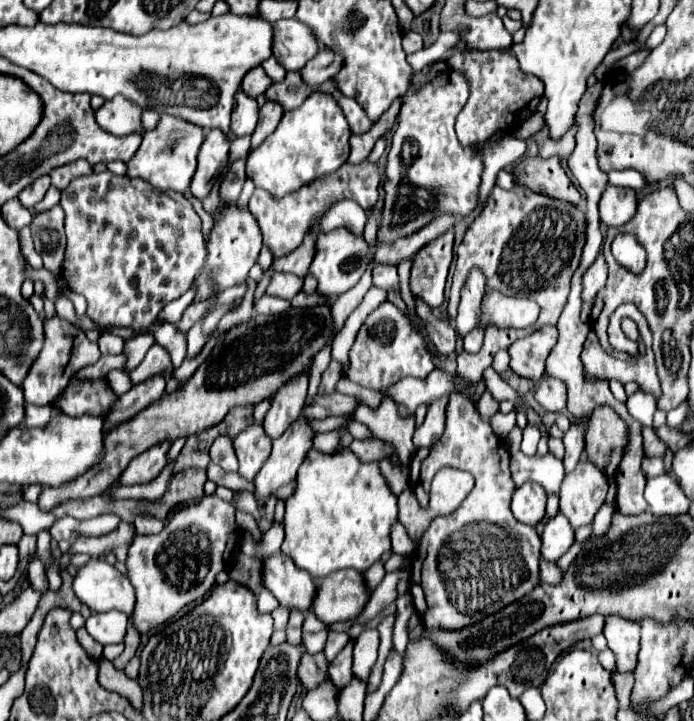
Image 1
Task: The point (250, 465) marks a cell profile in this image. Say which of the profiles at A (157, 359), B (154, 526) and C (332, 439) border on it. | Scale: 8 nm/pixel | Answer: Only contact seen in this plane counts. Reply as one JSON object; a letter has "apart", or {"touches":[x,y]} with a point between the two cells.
{"A":"apart","B":"apart","C":"apart"}

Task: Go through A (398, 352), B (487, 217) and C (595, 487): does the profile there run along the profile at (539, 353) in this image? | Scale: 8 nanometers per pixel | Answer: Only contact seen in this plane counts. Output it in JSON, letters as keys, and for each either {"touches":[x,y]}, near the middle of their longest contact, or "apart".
{"A":"apart","B":{"touches":[541,326]},"C":"apart"}

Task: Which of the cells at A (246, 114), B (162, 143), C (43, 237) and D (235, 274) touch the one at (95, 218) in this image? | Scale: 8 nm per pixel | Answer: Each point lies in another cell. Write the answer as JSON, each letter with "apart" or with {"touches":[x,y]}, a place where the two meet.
{"A":"apart","B":{"touches":[152,185]},"C":{"touches":[65,237]},"D":{"touches":[201,266]}}

